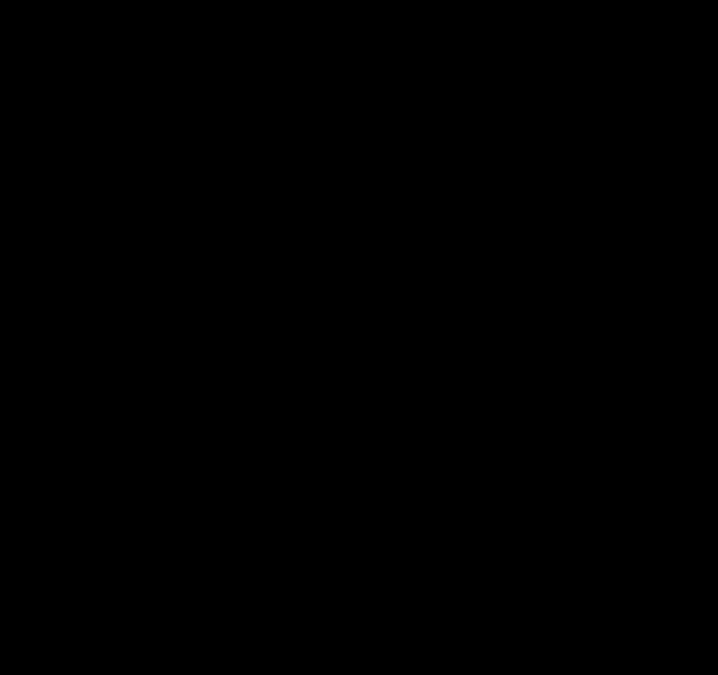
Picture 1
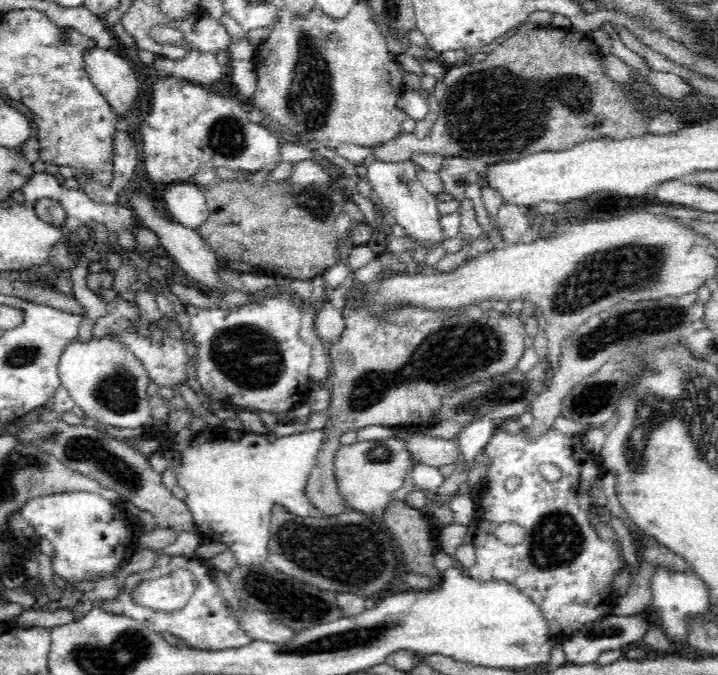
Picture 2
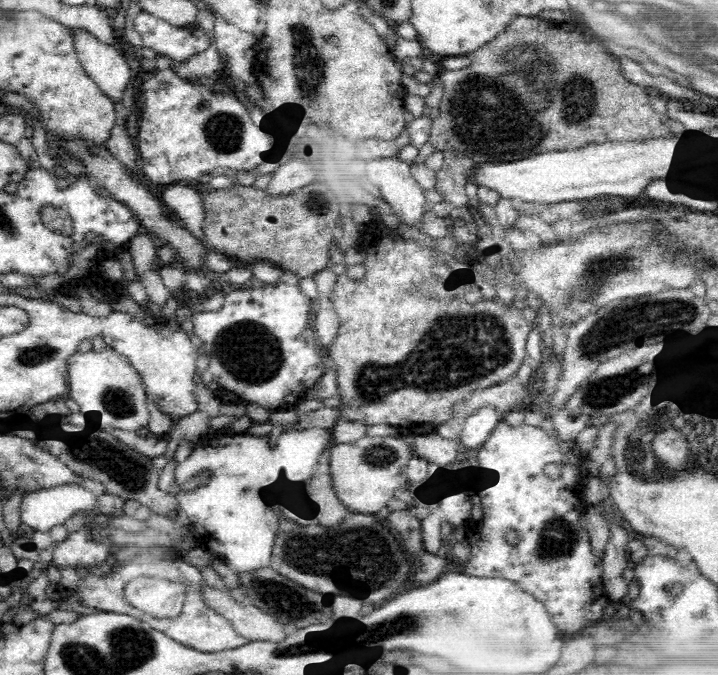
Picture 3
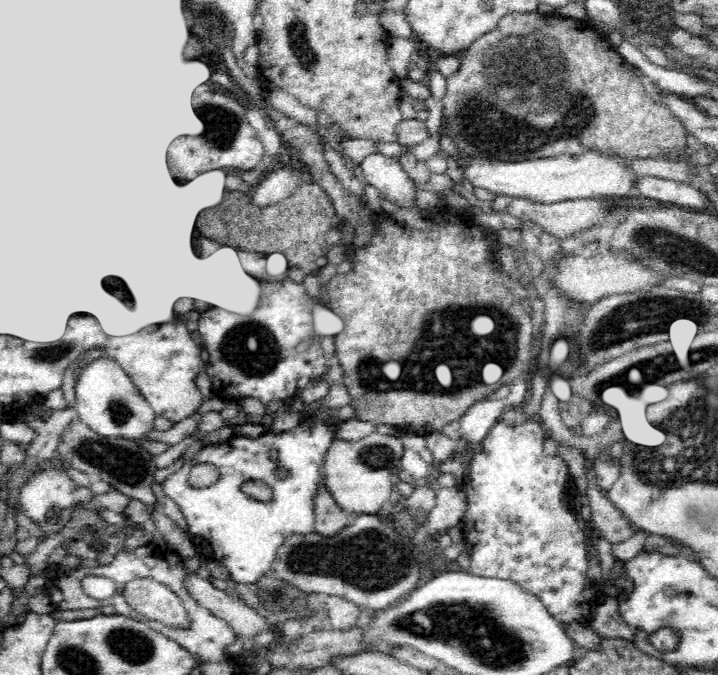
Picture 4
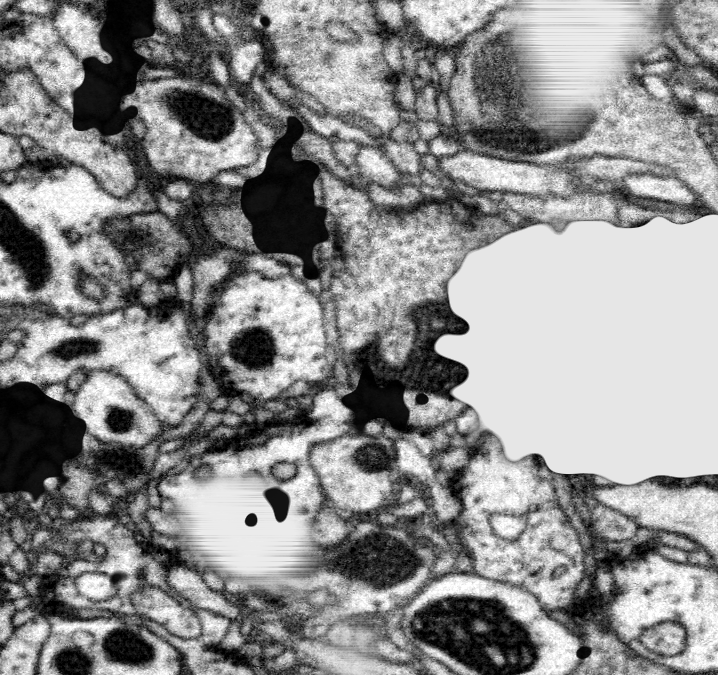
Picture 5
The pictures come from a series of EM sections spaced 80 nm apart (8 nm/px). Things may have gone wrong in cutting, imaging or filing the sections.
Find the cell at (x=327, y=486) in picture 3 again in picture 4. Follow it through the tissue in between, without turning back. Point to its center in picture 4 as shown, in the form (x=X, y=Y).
(x=330, y=520)

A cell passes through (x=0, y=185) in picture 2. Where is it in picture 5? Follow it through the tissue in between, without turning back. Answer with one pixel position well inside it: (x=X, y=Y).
(x=0, y=152)

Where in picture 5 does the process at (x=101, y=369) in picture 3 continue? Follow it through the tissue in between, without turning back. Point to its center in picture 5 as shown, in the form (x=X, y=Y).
(x=107, y=407)

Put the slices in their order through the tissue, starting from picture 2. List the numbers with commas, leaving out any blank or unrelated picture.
2, 3, 4, 5

